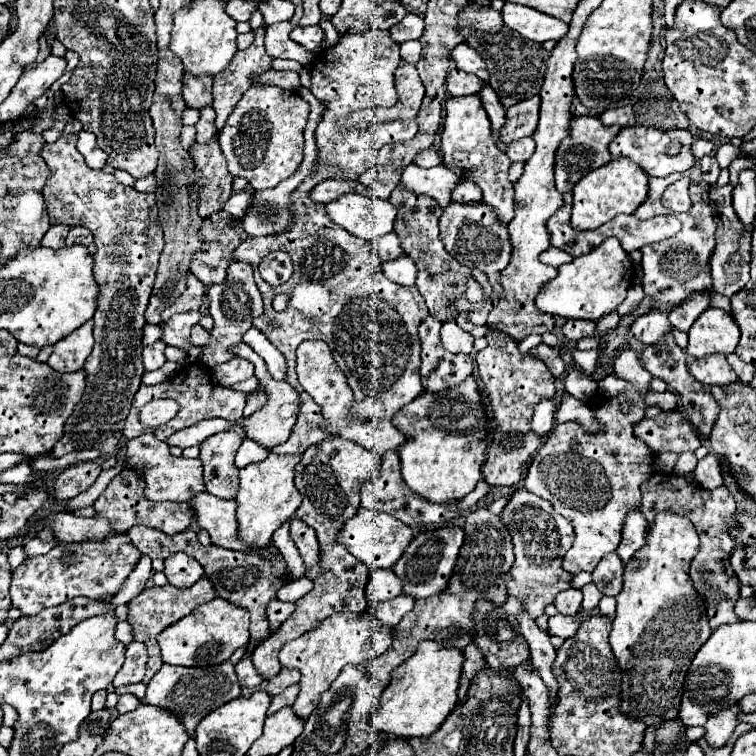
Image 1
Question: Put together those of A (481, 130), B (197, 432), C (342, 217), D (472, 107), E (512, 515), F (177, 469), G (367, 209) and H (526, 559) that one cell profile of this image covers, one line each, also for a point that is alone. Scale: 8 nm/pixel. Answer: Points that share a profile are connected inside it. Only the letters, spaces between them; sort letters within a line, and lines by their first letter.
A D
B
C G
E H
F

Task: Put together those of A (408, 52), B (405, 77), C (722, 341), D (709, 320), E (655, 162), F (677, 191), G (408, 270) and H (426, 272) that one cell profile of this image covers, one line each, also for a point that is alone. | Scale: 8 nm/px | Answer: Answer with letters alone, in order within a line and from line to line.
A
B
C D
E
F
G
H

